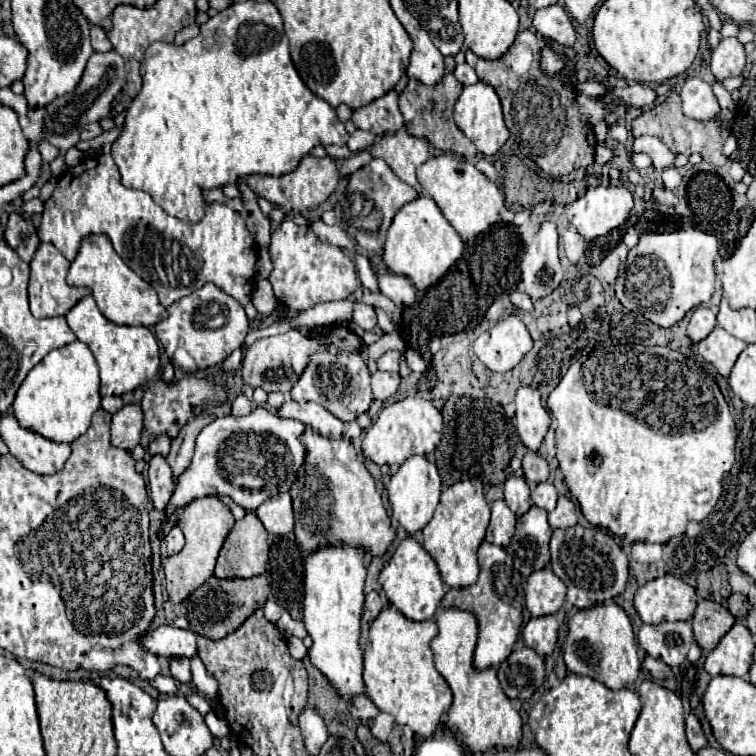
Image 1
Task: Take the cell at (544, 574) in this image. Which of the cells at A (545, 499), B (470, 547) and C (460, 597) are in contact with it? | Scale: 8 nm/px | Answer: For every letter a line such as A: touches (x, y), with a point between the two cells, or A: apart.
A: apart
B: apart
C: touches (524, 593)

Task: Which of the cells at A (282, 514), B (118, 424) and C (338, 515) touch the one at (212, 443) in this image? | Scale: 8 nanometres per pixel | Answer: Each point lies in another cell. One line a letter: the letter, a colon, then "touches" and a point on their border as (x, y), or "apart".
A: touches (271, 496)
B: apart
C: touches (304, 458)

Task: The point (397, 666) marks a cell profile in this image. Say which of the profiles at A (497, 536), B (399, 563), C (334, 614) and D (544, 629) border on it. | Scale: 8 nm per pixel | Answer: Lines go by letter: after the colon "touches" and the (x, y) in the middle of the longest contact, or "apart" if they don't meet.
A: apart
B: touches (407, 616)
C: touches (362, 668)
D: apart

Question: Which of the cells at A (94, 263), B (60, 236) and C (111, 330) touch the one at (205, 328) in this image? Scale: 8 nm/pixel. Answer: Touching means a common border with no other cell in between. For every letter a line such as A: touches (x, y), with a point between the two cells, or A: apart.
A: touches (163, 319)
B: touches (201, 287)
C: touches (154, 336)

